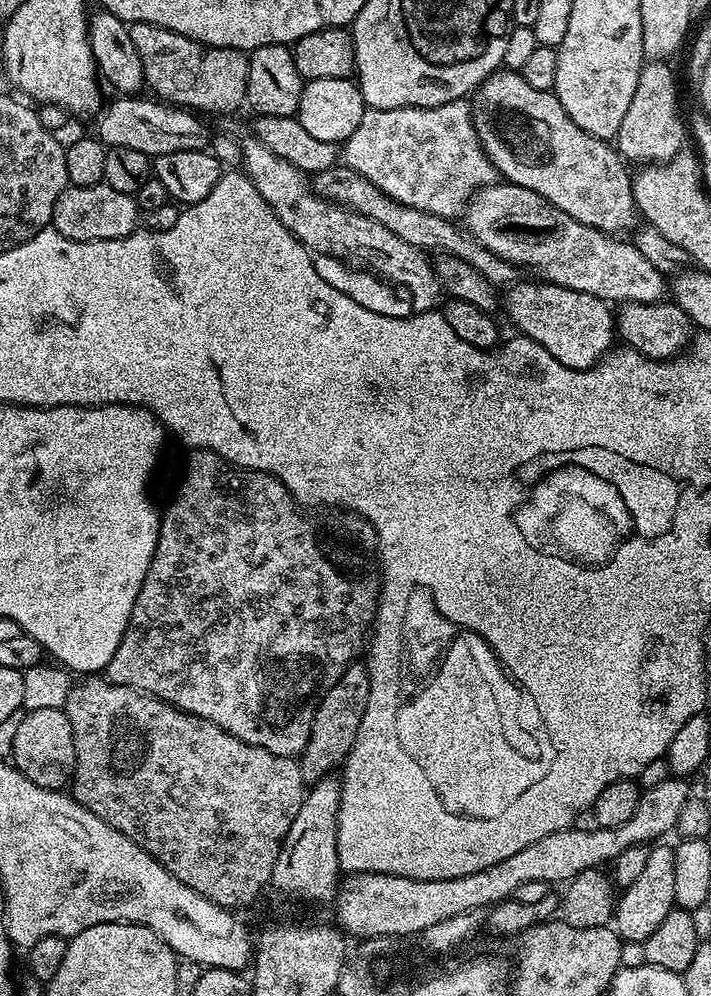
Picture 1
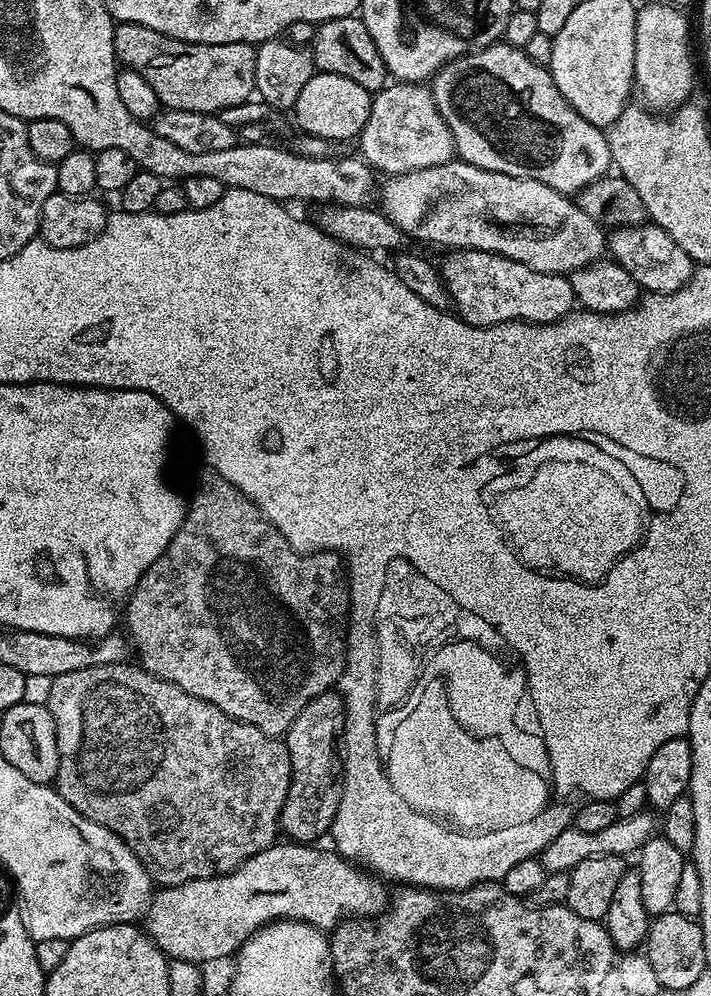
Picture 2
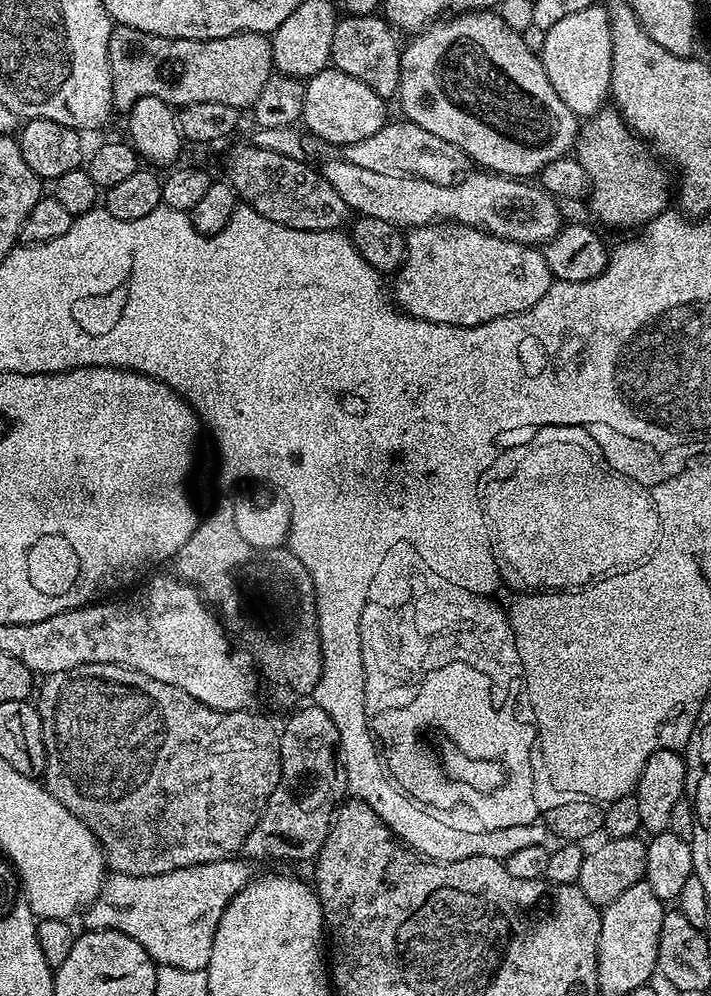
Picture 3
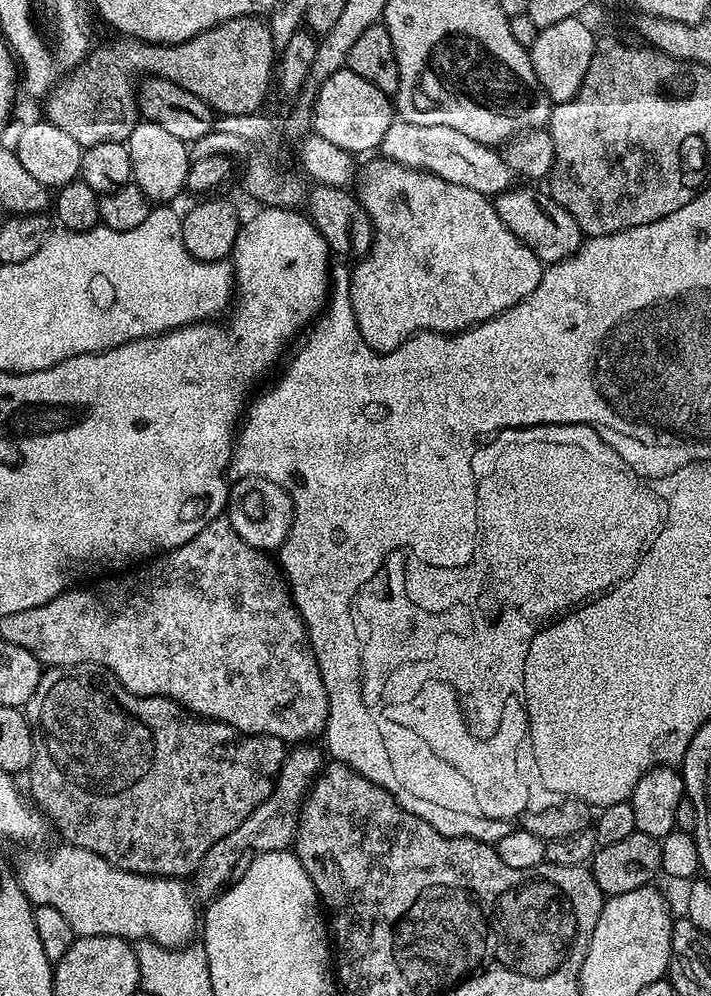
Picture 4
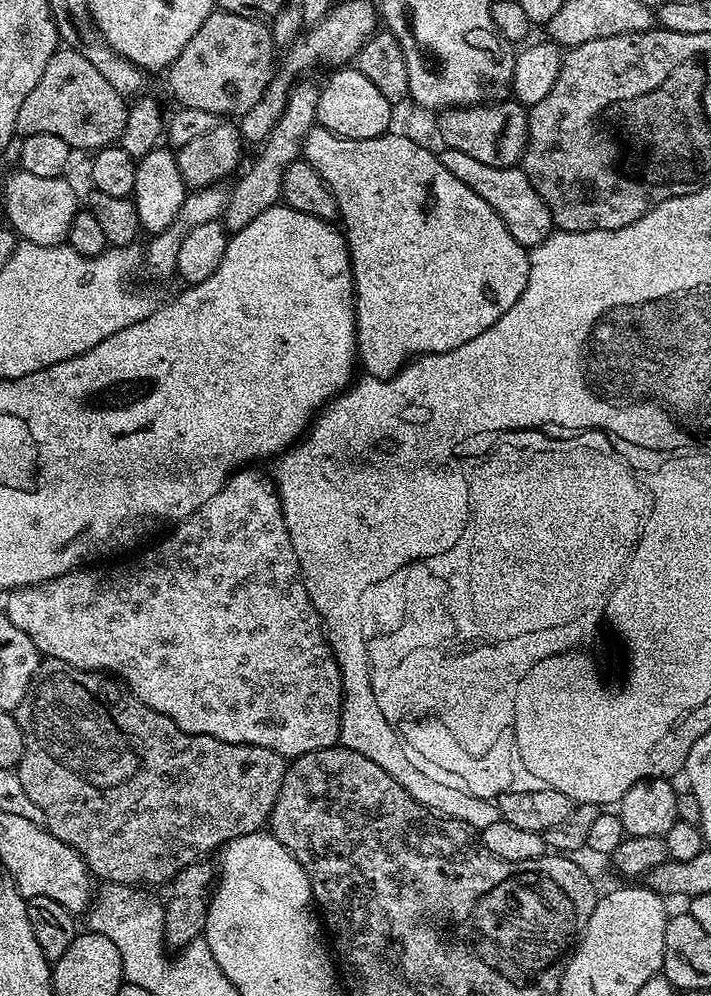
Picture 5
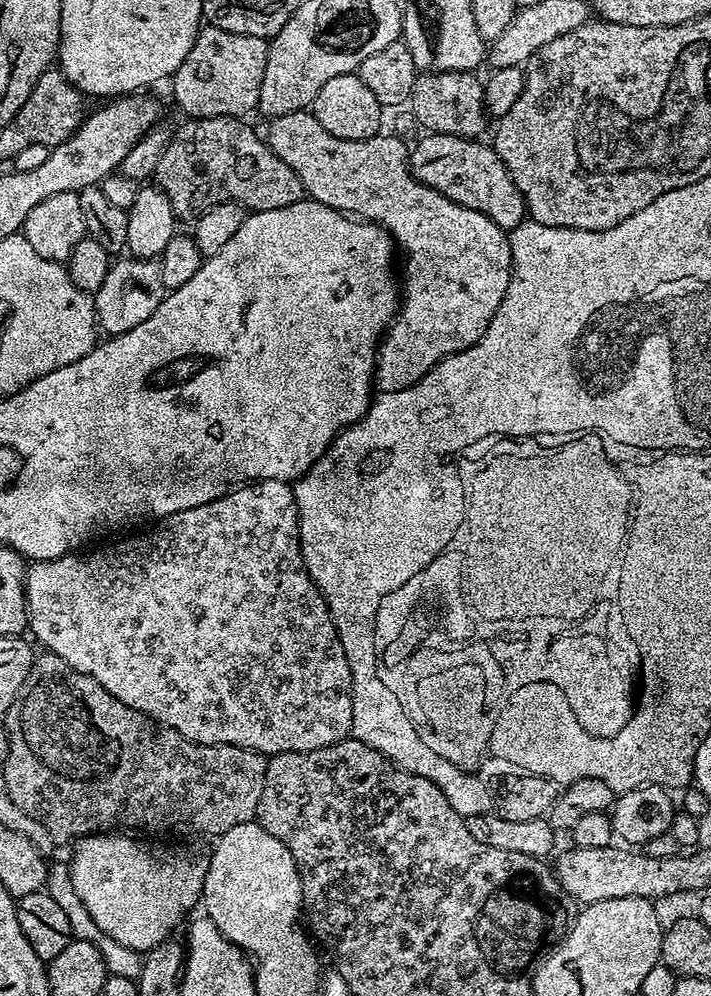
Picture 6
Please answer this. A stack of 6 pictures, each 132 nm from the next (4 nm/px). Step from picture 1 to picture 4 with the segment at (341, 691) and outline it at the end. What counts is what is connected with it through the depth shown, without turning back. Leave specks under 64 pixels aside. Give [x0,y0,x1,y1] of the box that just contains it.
[190,742,326,901]

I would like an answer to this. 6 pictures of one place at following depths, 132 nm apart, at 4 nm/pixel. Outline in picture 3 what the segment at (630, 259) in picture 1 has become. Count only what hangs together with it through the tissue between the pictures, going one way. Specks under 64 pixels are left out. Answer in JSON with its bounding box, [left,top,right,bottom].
[323,158,562,246]

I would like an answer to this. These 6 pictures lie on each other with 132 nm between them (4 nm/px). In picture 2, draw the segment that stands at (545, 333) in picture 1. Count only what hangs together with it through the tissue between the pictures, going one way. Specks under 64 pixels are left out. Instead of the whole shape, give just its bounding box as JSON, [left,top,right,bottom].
[438,248,576,328]

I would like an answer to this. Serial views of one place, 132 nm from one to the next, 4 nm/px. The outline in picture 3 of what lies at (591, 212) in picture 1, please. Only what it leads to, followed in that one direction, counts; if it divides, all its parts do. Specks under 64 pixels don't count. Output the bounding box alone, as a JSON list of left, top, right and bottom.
[398,10,578,178]

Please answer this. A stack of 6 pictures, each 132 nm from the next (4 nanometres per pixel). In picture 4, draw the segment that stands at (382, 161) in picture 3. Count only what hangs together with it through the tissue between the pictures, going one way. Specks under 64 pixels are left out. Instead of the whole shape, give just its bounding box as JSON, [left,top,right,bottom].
[379,119,514,198]

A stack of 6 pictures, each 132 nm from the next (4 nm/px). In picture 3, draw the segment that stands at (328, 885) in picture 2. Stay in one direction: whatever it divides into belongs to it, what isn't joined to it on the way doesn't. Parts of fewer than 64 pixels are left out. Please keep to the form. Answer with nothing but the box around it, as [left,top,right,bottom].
[83,858,253,972]

